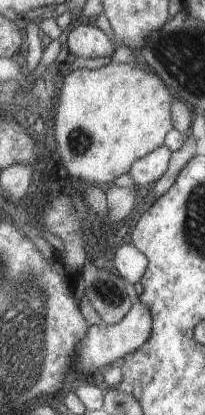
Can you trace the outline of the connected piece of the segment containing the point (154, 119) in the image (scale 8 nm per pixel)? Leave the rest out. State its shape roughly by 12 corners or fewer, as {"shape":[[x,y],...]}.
{"shape":[[117,58],[53,105],[66,179],[109,184],[173,128],[159,76]]}

